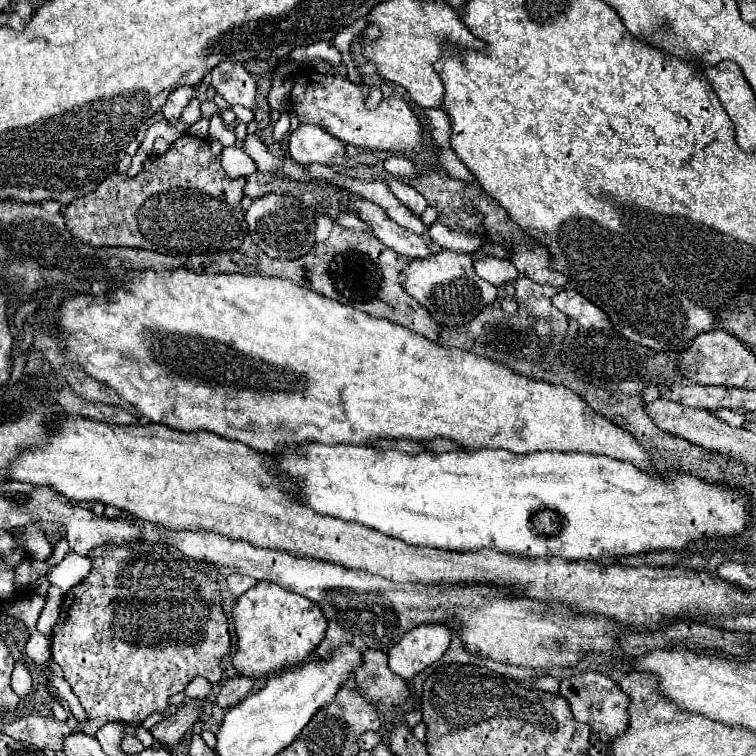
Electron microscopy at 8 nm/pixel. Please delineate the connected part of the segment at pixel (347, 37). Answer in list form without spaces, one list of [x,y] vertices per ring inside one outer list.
[[[366,17],[360,18],[351,26],[339,30],[331,42],[340,53],[349,51],[353,39],[357,38],[366,26]]]

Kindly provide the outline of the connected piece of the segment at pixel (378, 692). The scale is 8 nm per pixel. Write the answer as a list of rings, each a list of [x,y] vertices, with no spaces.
[[[365,650],[363,662],[355,672],[355,682],[359,692],[371,702],[397,706],[409,698],[409,684],[389,670],[387,654],[381,650]]]

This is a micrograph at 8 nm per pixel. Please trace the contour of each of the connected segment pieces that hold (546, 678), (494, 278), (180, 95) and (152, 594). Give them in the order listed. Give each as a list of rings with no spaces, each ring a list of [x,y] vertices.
[[[541,675],[532,680],[532,684],[539,690],[557,694],[560,688],[560,680],[550,675]]]
[[[487,256],[485,260],[475,260],[475,272],[479,278],[491,282],[493,286],[521,278],[521,274],[517,272],[517,268],[509,258],[495,258],[495,256]]]
[[[181,86],[177,88],[169,98],[167,102],[163,104],[163,114],[169,122],[177,122],[183,108],[189,104],[189,100],[193,98],[193,88],[191,86]]]
[[[137,540],[137,542],[127,542],[125,546],[115,546],[115,544],[103,544],[99,548],[93,548],[93,552],[87,554],[87,558],[91,560],[93,568],[89,572],[89,576],[81,582],[75,584],[67,594],[65,600],[61,604],[61,614],[59,620],[53,628],[51,634],[51,656],[53,660],[63,668],[65,680],[71,684],[75,696],[79,698],[81,706],[85,708],[89,720],[81,722],[83,724],[83,732],[93,736],[105,722],[121,722],[121,724],[141,724],[149,714],[153,712],[163,712],[167,708],[167,698],[171,694],[179,694],[187,688],[187,684],[195,678],[195,676],[203,676],[207,678],[211,684],[217,684],[221,680],[221,668],[219,662],[223,656],[229,654],[231,650],[231,636],[229,636],[229,622],[227,616],[223,612],[223,588],[227,588],[225,578],[205,578],[205,570],[197,570],[187,558],[183,556],[175,556],[169,552],[169,548],[157,548],[145,540]]]

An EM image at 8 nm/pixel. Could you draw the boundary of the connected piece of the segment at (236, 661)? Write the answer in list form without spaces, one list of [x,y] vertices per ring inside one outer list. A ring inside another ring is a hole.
[[[269,580],[257,582],[257,586],[249,588],[233,608],[235,632],[237,632],[237,654],[233,658],[233,666],[243,676],[261,678],[263,674],[277,672],[285,668],[285,664],[301,664],[307,656],[319,646],[325,638],[327,620],[321,608],[293,594]]]

